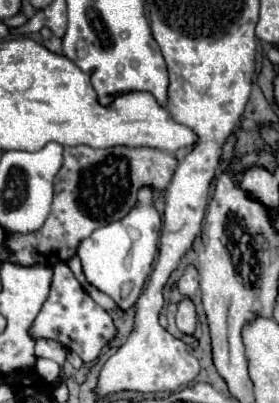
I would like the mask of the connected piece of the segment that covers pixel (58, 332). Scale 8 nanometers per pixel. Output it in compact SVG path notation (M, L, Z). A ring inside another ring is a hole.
M59 262L53 268L51 294L31 326L31 336L59 340L67 350L71 348L71 342L75 336L75 352L79 354L79 358L83 362L93 362L99 356L101 348L115 336L115 332L117 330L115 330L115 324L113 324L109 312L105 312L99 304L95 304L91 300L91 296L87 292L83 292L83 286L79 288L79 282L77 282L75 274L69 270L69 266Z

